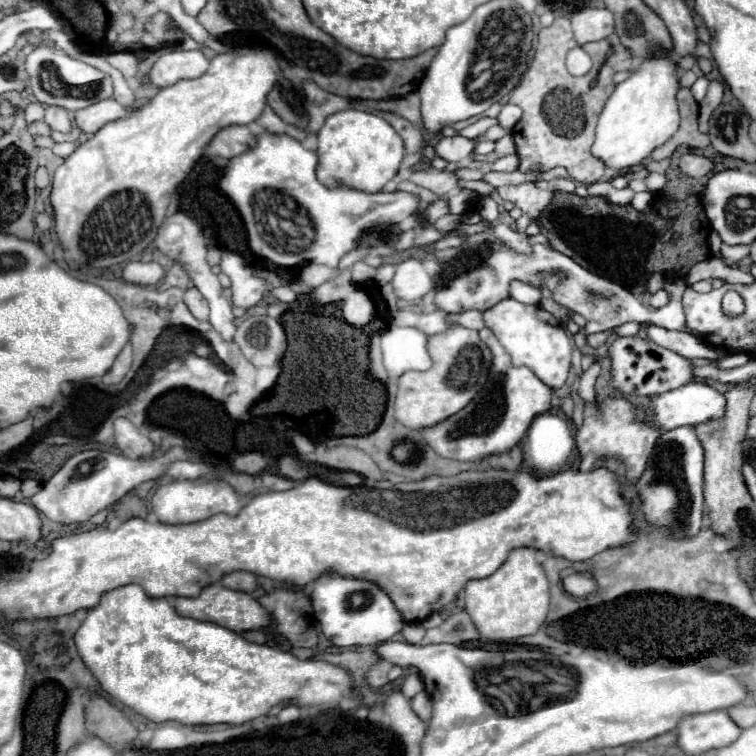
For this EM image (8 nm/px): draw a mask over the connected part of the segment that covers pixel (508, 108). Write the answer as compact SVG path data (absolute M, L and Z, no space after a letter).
M507 102L497 118L499 118L499 124L503 128L513 128L519 122L519 118L521 118L521 108L515 106L515 104L511 104L511 102Z

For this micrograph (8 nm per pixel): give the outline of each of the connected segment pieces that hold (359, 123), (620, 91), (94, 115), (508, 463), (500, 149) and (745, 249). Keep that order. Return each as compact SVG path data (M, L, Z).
M355 108L339 110L325 120L323 128L317 132L317 140L319 140L317 176L323 184L327 186L345 184L349 188L368 194L377 192L391 194L400 190L398 185L392 186L393 182L389 180L397 174L401 160L405 156L403 140L393 130L393 126L379 114Z
M661 50L653 58L645 60L639 70L635 70L625 82L617 84L599 116L591 154L613 170L629 170L631 166L643 164L643 160L649 158L657 146L665 144L679 128L679 112L675 100L679 90L677 78L677 66L673 64L669 52Z
M109 98L109 100L95 102L93 106L87 106L83 110L77 110L75 112L75 124L87 134L95 134L105 124L109 124L113 120L121 120L125 116L127 116L127 110L119 102Z
M513 446L513 450L507 450L505 454L499 456L489 456L487 462L493 468L503 468L503 470L517 470L523 460L523 452L519 446Z
M511 134L505 136L505 138L501 138L501 140L497 140L495 144L497 144L497 148L495 148L497 156L507 156L507 154L515 152L515 144L513 144L513 136Z
M721 246L721 254L723 254L723 262L725 264L737 264L741 262L747 254L749 254L749 246Z

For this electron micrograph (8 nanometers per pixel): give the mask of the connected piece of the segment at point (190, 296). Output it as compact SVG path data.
M197 288L185 290L185 304L187 304L187 308L191 310L191 314L197 320L207 320L209 318L209 304L207 304L207 300L201 296L201 292Z

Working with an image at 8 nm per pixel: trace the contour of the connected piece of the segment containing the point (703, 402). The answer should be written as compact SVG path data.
M695 380L677 390L653 396L649 404L649 420L655 426L661 426L665 430L671 430L677 426L697 426L697 424L705 424L709 420L721 418L725 414L725 408L727 408L727 400L721 392L717 392L713 386L709 386L703 380Z

